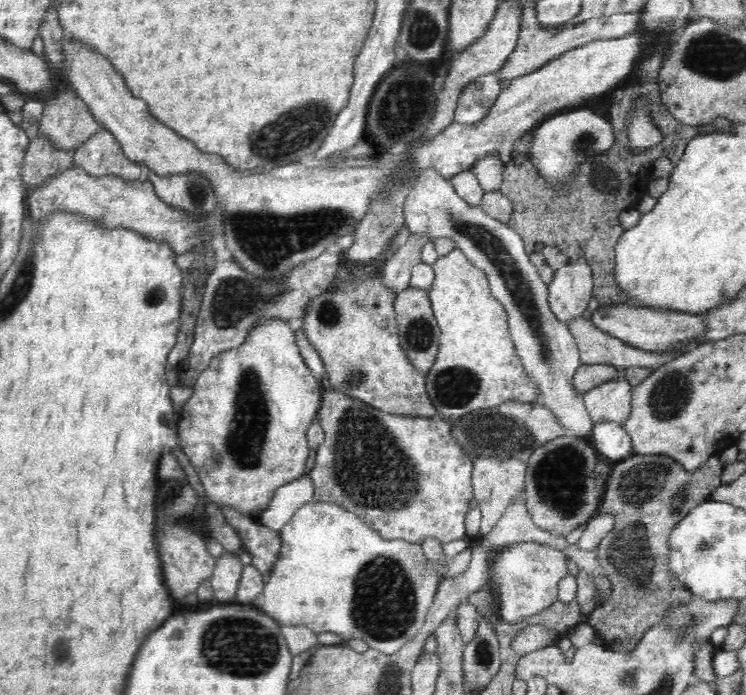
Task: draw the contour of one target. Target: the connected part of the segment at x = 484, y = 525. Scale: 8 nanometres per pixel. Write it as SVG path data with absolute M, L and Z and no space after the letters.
M480 455L472 457L473 461L473 479L471 480L474 488L474 500L476 506L481 510L480 534L488 535L490 531L504 516L504 512L516 502L516 496L520 491L520 484L524 478L527 469L527 463L520 459L494 459L486 458Z

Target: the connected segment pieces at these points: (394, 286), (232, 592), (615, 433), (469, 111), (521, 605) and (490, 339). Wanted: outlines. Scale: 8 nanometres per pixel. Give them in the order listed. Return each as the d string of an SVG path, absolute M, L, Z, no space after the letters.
M410 233L408 240L398 249L396 255L386 261L382 270L382 286L391 294L400 294L409 286L412 268L422 260L422 248L430 238Z
M224 552L216 560L216 566L212 572L211 589L213 596L220 602L235 602L236 592L243 571L242 562L238 556Z
M610 422L594 423L592 436L592 446L611 464L635 455L632 439L624 426Z
M498 72L482 74L478 78L474 78L470 84L466 84L466 88L463 88L462 94L458 98L454 120L460 124L474 124L476 121L482 120L490 112L491 106L495 104L495 98L501 91L502 84L500 84Z
M521 542L493 554L487 589L497 597L499 616L506 623L519 626L522 620L546 610L557 601L558 584L568 574L568 558L563 551L544 543Z
M453 248L446 256L439 256L431 265L435 277L428 288L429 299L440 327L441 344L432 369L427 374L425 389L437 413L451 420L478 409L494 408L503 401L541 402L535 381L527 375L515 352L508 332L507 313L499 300L492 296L486 273L474 266L458 248Z

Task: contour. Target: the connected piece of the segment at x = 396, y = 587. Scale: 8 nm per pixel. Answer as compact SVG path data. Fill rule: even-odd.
M332 503L301 506L281 530L281 549L270 578L263 586L259 606L283 626L307 626L316 634L332 632L344 640L363 640L370 649L394 654L422 628L442 578L429 568L418 543L386 540L366 526L358 515Z

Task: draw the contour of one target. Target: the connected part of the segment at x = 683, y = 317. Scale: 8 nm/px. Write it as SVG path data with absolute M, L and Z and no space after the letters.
M627 304L600 305L594 312L587 313L587 316L594 327L649 354L686 351L691 347L698 347L705 342L705 335L709 330L705 316L668 310L634 309Z

